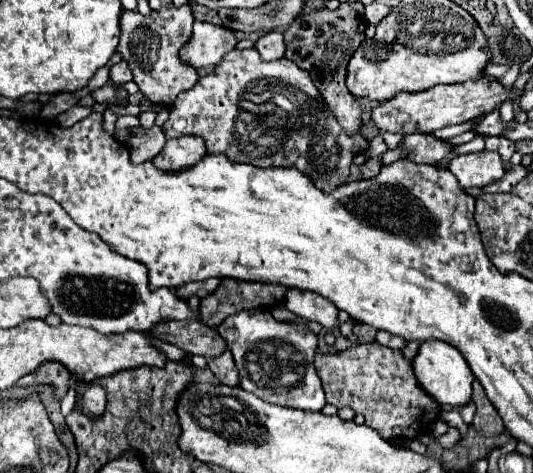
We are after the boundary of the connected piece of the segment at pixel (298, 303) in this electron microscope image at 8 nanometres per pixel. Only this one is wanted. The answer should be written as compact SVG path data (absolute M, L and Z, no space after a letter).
M289 289L287 297L283 299L283 305L307 319L307 321L317 321L321 323L325 329L333 329L337 325L337 307L331 305L331 301L327 301L321 295L315 295L311 291L301 291L301 289Z

